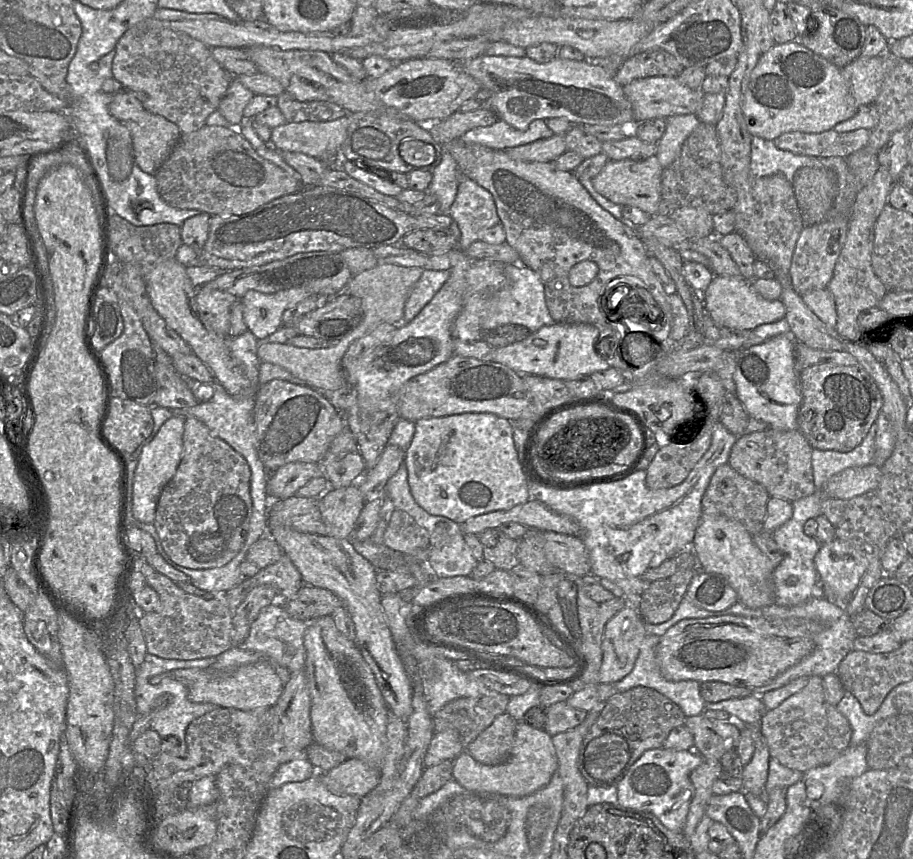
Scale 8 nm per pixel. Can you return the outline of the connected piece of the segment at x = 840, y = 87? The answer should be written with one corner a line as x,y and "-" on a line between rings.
799,40
775,44
750,75
743,113
752,136
774,141
786,132
821,133
854,116
858,105
841,68
815,54

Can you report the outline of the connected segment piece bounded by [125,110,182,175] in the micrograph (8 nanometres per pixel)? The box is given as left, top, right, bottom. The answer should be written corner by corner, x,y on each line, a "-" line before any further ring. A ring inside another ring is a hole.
146,110
138,120
125,124
132,136
137,165
145,173
155,175
180,139
179,127

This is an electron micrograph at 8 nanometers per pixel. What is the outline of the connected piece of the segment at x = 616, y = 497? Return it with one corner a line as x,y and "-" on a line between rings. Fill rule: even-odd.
718,421
712,433
711,444
706,453
696,463
687,478
672,488
651,490
646,484
646,471
637,470
629,477
610,483
595,484
584,488
564,490
546,487
526,474
531,498
536,499
551,510
575,518
581,527
581,536
589,554
591,573
598,578
606,578
624,591
626,606
639,611
641,594
650,582
642,579
642,574
666,559
688,549
695,536
703,515
702,498
716,469
728,464
731,449
737,437

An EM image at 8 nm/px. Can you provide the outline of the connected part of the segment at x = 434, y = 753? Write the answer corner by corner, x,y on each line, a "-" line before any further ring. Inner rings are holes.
456,730
435,733
426,750
423,765
429,767
445,760
456,759
465,750

